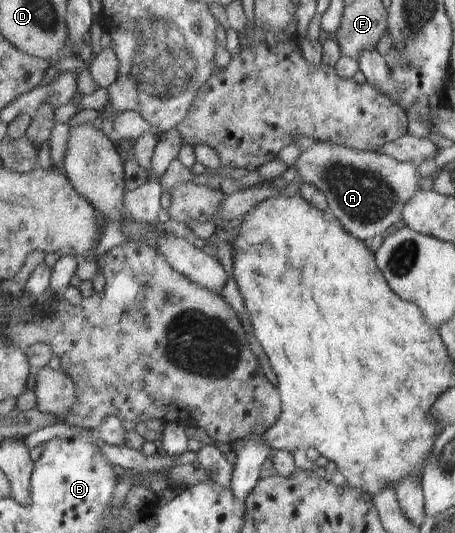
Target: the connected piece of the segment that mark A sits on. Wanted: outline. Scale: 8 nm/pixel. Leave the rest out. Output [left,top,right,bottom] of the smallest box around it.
[294,141,422,244]

